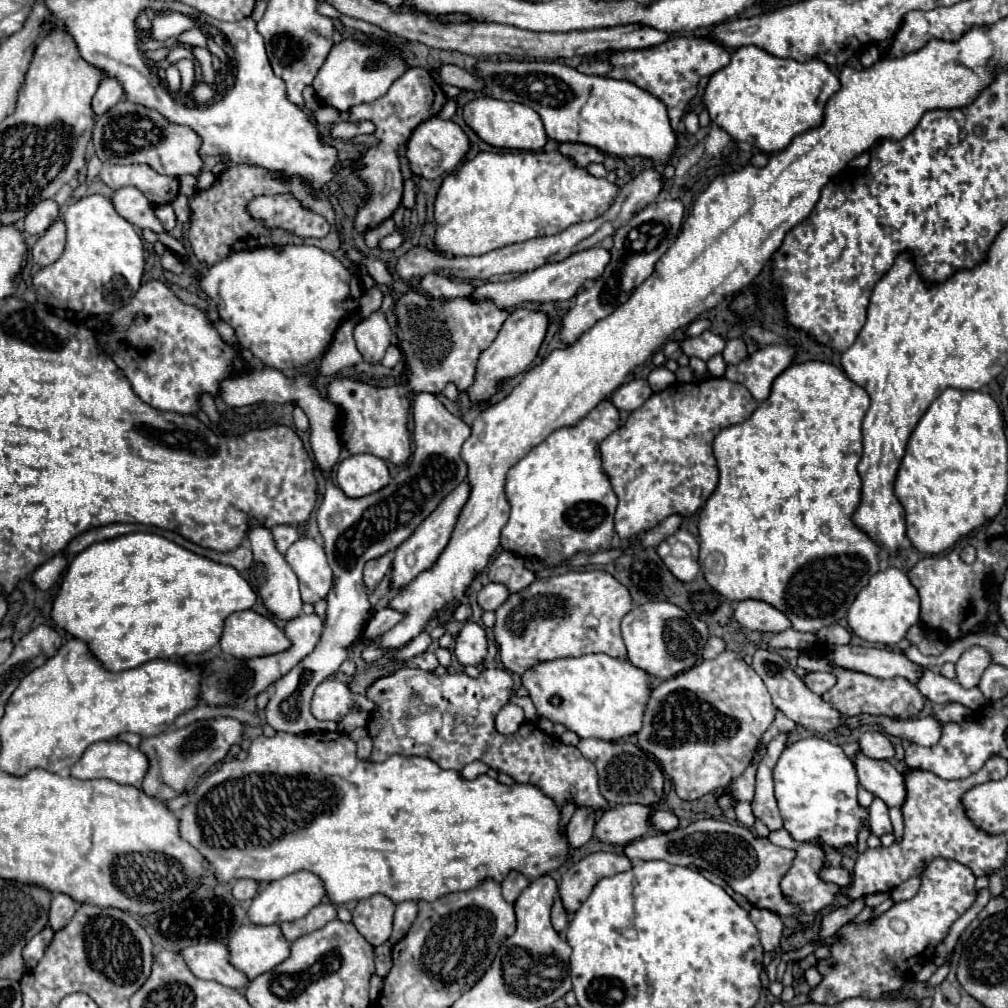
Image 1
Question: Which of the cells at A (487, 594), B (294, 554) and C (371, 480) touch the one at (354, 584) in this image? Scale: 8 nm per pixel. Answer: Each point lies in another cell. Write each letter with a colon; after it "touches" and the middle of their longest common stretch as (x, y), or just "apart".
A: apart
B: touches (330, 568)
C: touches (363, 495)

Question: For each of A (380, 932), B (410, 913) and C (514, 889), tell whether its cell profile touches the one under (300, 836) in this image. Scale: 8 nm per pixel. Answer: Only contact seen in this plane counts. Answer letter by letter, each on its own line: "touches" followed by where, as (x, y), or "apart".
A: touches (373, 895)
B: touches (407, 900)
C: touches (519, 872)

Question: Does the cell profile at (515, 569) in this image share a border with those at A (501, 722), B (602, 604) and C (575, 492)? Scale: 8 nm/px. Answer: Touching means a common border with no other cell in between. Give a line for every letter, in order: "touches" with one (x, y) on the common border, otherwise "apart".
A: apart
B: touches (525, 587)
C: touches (513, 552)

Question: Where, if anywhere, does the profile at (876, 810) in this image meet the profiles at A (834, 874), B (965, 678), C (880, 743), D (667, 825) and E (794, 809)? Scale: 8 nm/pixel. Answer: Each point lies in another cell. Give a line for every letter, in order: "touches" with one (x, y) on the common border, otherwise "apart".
A: apart
B: apart
C: apart
D: apart
E: touches (868, 816)

